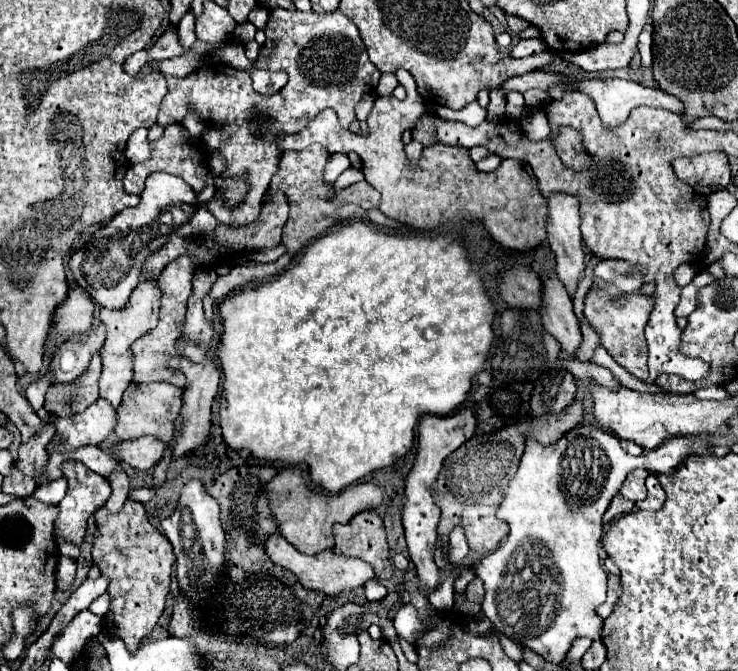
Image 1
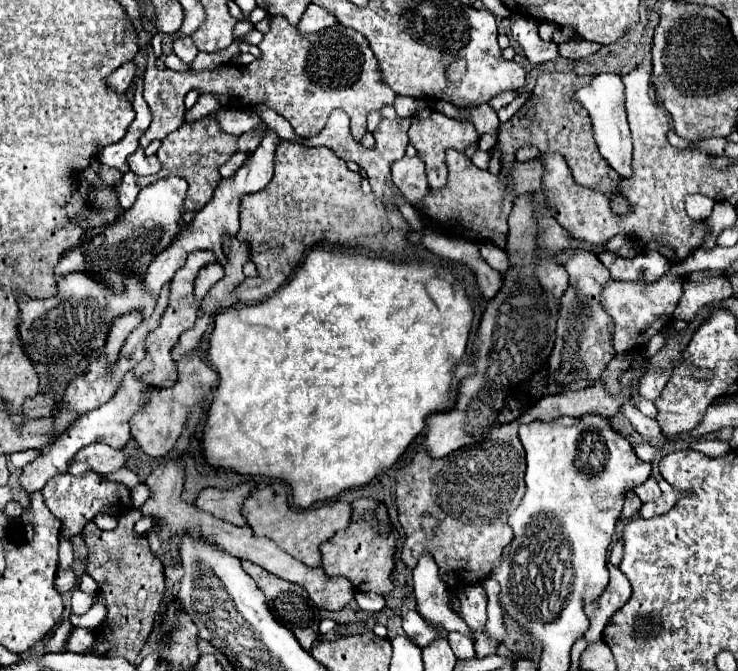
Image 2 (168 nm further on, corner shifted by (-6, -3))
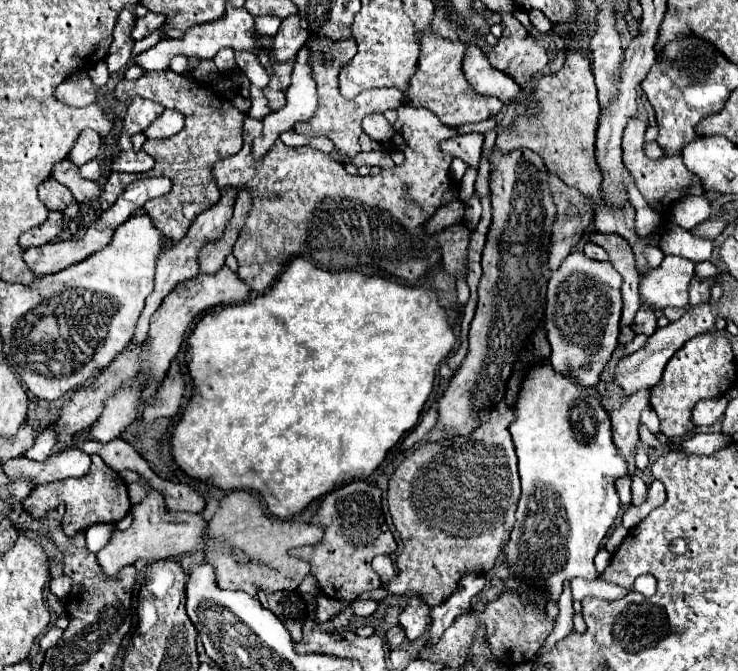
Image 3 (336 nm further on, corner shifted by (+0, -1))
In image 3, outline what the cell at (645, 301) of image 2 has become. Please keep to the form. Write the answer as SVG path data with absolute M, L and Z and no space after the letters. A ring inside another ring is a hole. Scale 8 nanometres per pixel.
M666 255L658 269L650 269L650 273L640 281L640 299L646 305L654 305L656 309L666 307L686 307L688 305L688 283L694 275L694 263Z

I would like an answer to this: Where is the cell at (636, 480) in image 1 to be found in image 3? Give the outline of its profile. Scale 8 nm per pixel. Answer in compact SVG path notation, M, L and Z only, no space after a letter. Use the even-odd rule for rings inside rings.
M632 477L632 505L638 507L646 501L648 497L648 489L644 485L644 481L640 477Z

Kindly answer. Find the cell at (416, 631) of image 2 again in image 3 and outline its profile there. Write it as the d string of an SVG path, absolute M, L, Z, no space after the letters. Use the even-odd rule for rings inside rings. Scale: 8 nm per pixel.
M400 625L388 629L386 633L386 641L388 641L388 647L394 649L394 647L400 647L404 641L406 641L406 635L404 635L404 629Z

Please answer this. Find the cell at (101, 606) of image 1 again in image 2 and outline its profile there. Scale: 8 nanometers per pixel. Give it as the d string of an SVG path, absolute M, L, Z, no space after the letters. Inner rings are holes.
M98 595L98 597L94 599L92 609L90 609L86 615L74 615L74 613L72 613L72 615L70 615L70 623L76 625L76 627L88 627L88 629L94 629L94 627L98 627L98 625L104 623L106 615L108 615L106 599L104 599L102 595Z

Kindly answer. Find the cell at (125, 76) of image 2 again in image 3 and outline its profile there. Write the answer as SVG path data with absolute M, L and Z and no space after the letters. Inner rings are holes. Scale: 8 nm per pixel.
M78 77L58 85L54 97L58 97L58 101L70 107L86 107L96 101L96 89L92 87L90 77Z

